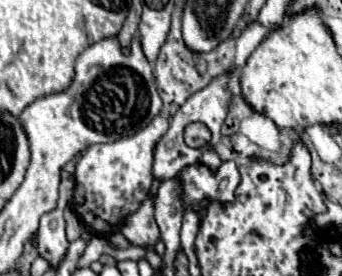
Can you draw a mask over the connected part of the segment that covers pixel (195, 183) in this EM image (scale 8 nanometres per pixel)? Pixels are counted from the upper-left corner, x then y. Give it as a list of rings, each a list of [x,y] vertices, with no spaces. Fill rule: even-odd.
[[[223,161],[215,171],[203,163],[187,165],[181,171],[183,185],[183,209],[191,209],[199,213],[203,209],[203,201],[217,203],[233,203],[235,189],[241,181],[239,169],[235,161]]]

